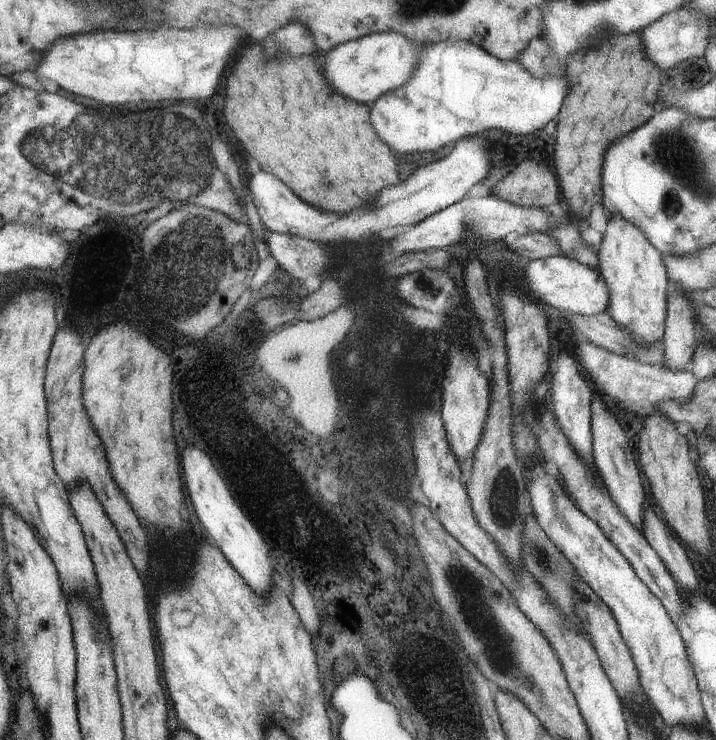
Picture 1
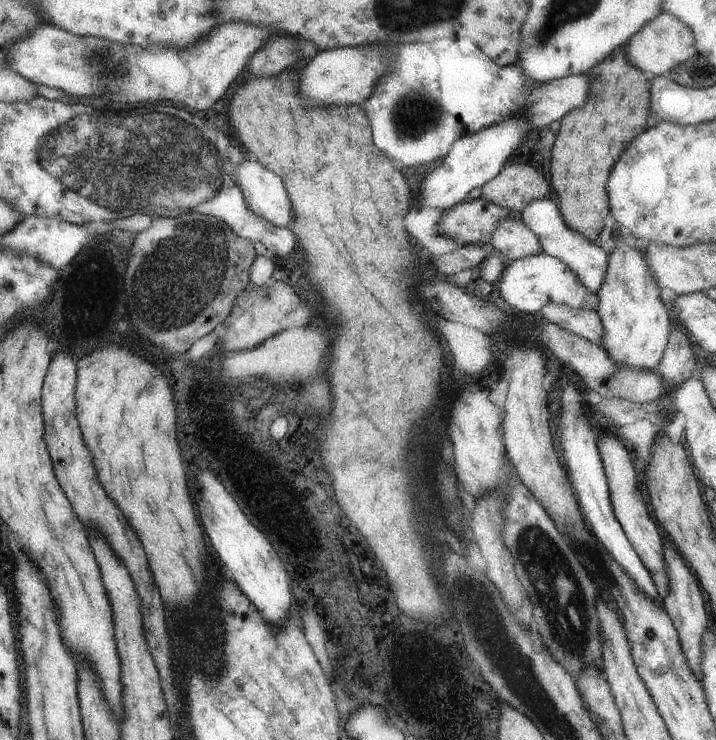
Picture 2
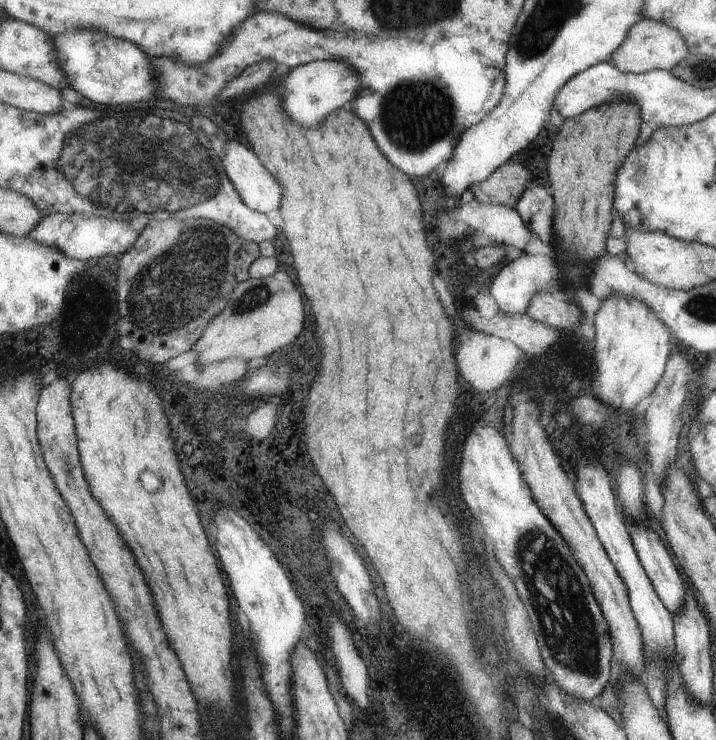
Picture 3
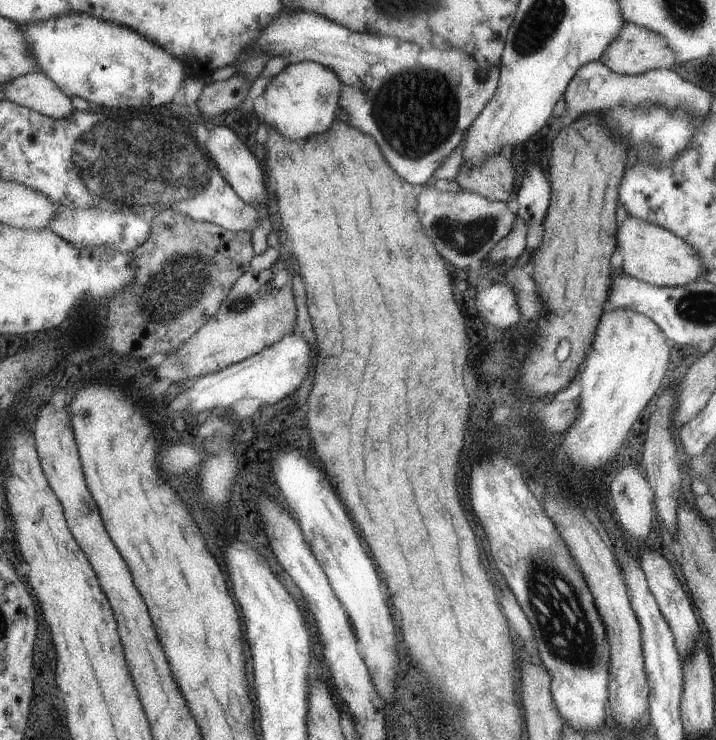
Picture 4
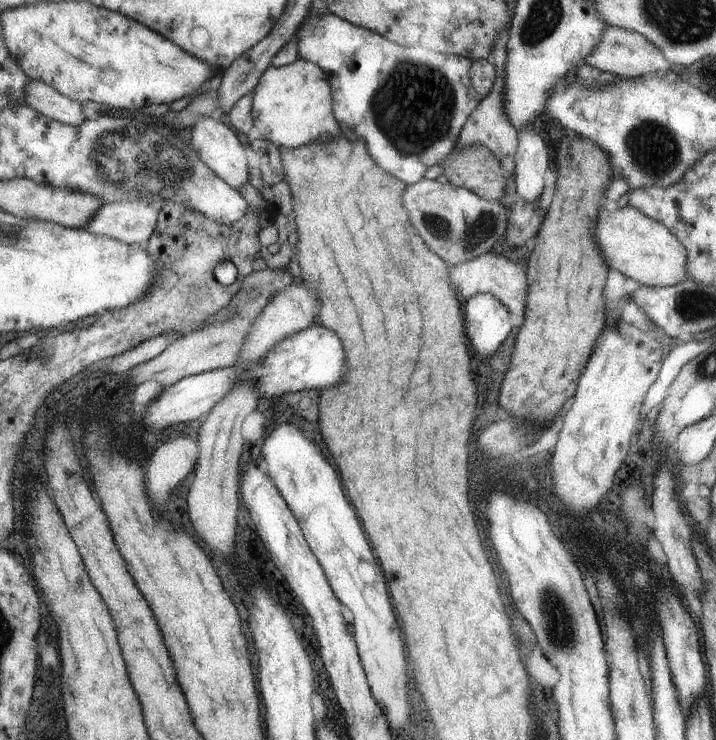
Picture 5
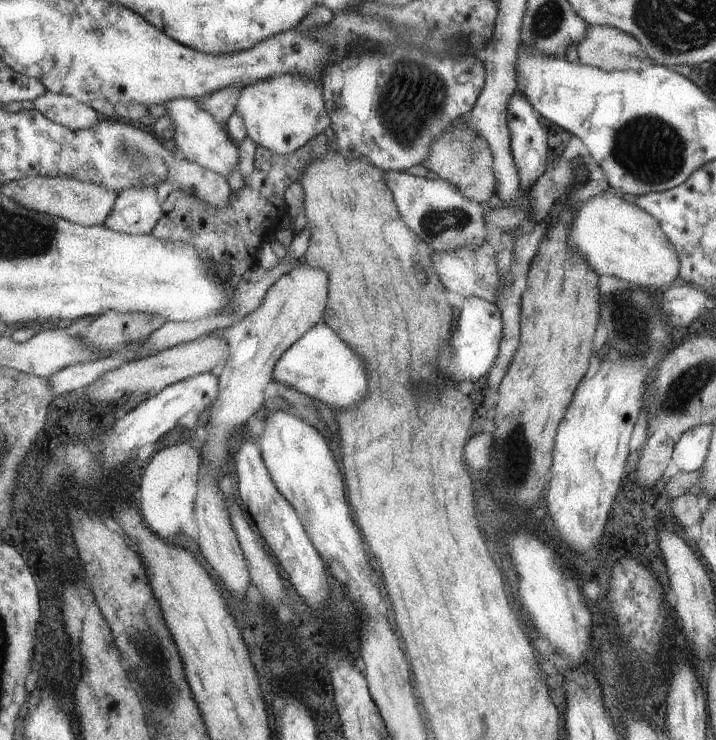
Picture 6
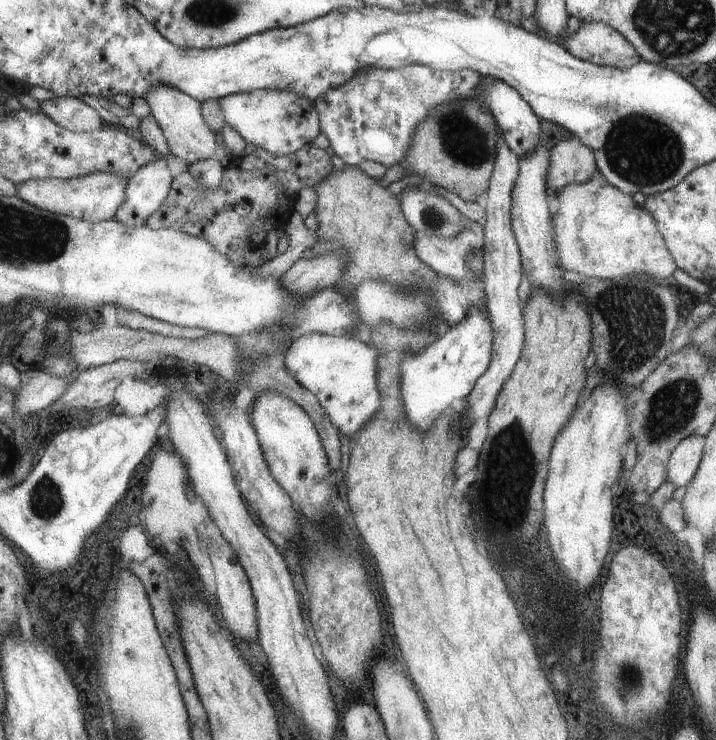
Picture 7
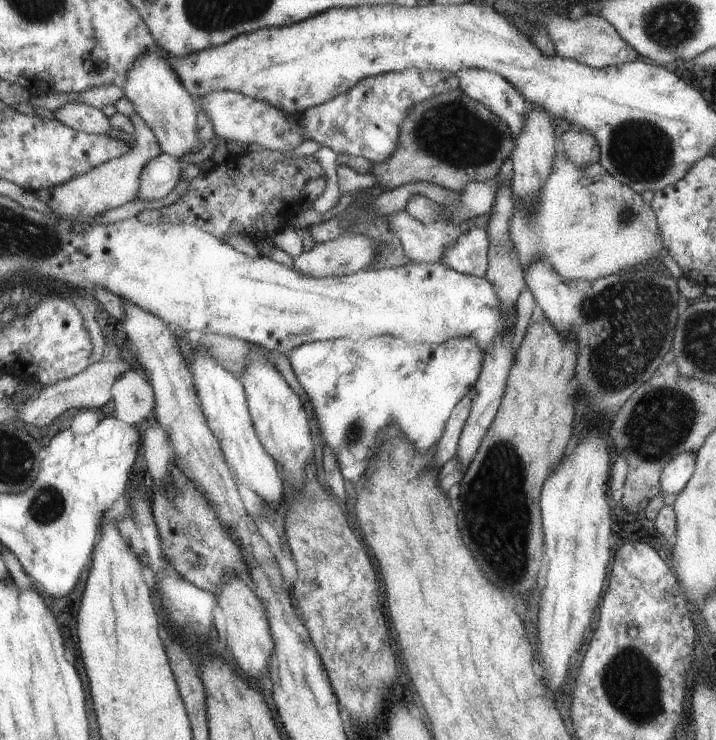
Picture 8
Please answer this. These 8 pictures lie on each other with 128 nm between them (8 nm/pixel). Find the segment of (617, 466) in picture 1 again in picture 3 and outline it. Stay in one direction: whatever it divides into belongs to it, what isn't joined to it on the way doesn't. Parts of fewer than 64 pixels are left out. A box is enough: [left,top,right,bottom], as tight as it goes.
[625,520,685,616]

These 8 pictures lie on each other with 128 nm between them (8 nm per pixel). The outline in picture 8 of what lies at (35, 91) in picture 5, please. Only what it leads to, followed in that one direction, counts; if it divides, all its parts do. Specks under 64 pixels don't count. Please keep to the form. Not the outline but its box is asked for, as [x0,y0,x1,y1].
[54,102,108,135]

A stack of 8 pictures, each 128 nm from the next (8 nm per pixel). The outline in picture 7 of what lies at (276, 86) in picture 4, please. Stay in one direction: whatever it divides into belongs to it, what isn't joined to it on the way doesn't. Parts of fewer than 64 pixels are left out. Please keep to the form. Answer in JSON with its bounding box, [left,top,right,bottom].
[218,90,319,155]

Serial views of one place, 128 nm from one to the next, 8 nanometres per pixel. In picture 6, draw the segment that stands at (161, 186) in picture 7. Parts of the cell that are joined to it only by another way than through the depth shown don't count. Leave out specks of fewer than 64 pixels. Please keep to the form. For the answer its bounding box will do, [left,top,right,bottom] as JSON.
[103,182,161,234]

